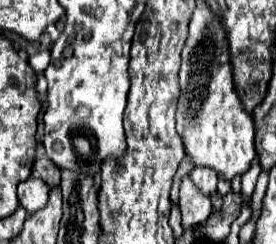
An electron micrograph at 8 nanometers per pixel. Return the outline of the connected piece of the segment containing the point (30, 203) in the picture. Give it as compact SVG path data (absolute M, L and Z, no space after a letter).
M29 177L19 183L19 203L27 209L27 213L35 213L47 205L49 187L39 177Z

